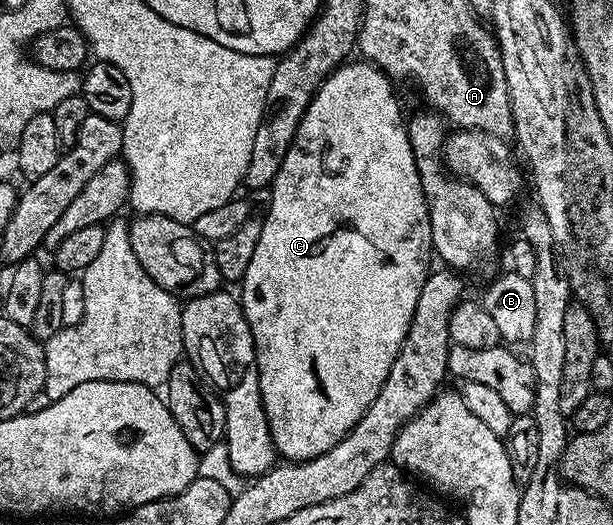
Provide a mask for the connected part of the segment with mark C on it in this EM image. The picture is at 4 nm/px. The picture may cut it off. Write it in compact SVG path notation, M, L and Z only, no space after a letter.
M357 59L354 65L349 64L338 65L311 99L299 123L295 139L279 167L277 178L272 183L273 198L269 201L269 214L261 221L261 234L255 255L251 255L247 275L239 283L241 310L245 312L245 318L251 327L261 402L271 427L271 439L291 461L310 461L312 457L323 455L328 449L335 447L335 443L342 441L355 427L355 423L359 423L367 407L371 407L375 395L379 395L391 371L391 363L395 363L399 355L399 347L407 335L411 315L415 315L415 303L419 303L419 291L423 291L423 283L431 269L429 260L432 262L435 257L427 198L421 189L421 176L417 173L417 164L411 151L409 130L403 117L401 121L401 105L393 90L394 82L385 76L382 69L364 60Z

